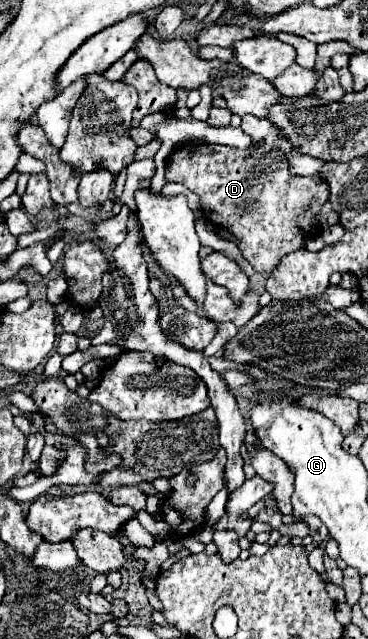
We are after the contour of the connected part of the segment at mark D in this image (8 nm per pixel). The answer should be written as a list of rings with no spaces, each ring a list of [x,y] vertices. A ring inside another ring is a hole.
[[[245,114],[240,127],[251,136],[255,148],[239,150],[221,144],[186,144],[165,162],[165,178],[197,192],[205,218],[215,226],[229,228],[238,239],[243,257],[257,272],[269,274],[281,262],[281,256],[301,250],[305,240],[319,232],[317,214],[325,200],[329,200],[329,184],[289,172],[287,154],[297,152],[297,146],[267,118]],[[257,148],[271,150],[261,152]]]

